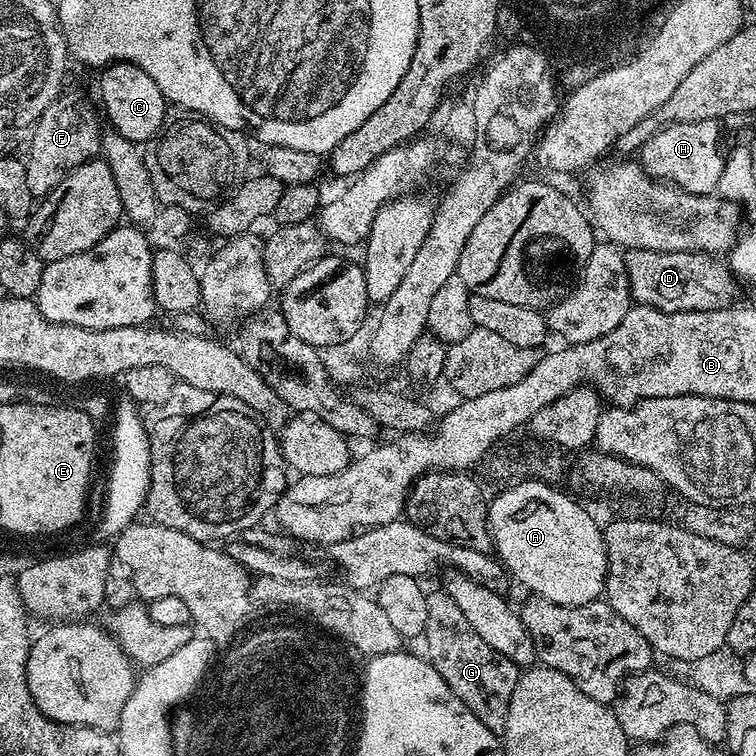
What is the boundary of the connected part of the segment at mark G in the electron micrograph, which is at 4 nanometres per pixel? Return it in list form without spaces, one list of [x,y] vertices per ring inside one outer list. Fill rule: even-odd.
[[[443,590],[428,592],[426,598],[426,626],[422,637],[423,655],[429,664],[438,670],[442,682],[454,690],[454,694],[486,726],[490,731],[500,734],[506,726],[506,714],[510,710],[510,698],[514,694],[514,686],[518,682],[521,669],[510,658],[498,654],[494,646],[490,646],[470,626],[466,614],[454,603],[454,598]]]

